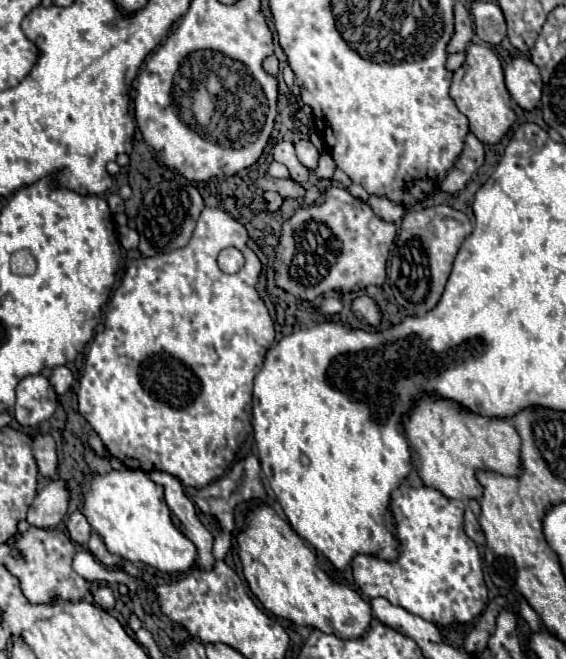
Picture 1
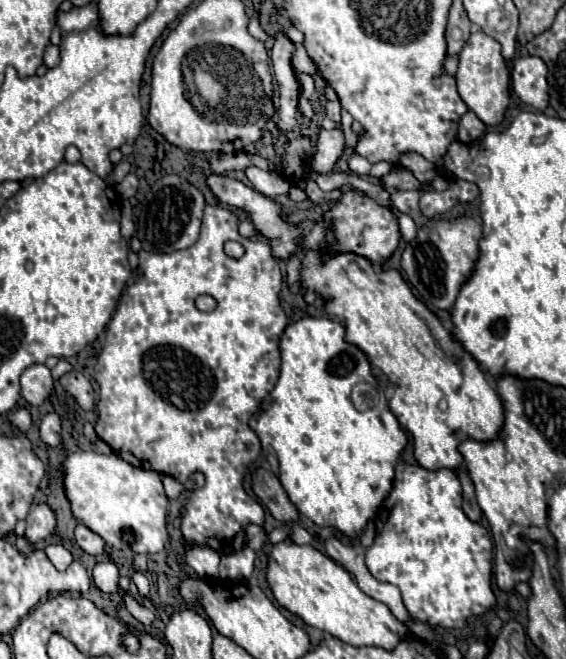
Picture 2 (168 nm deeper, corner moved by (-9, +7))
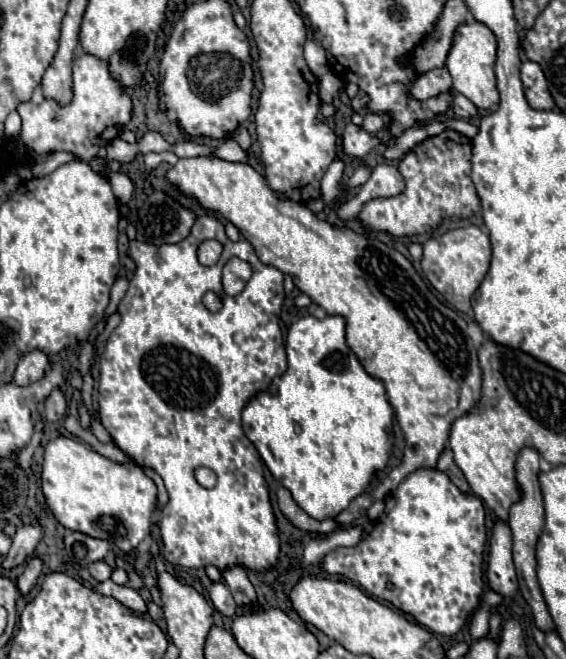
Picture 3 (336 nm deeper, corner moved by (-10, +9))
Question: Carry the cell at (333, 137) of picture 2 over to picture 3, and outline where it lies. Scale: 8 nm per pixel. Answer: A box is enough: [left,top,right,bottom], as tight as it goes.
[341,123,379,157]

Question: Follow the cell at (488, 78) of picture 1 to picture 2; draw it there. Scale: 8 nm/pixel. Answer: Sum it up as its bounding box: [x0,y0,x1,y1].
[454,31,510,127]

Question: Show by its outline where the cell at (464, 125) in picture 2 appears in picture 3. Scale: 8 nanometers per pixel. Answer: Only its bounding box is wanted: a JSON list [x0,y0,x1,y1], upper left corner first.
[453,93,477,119]

